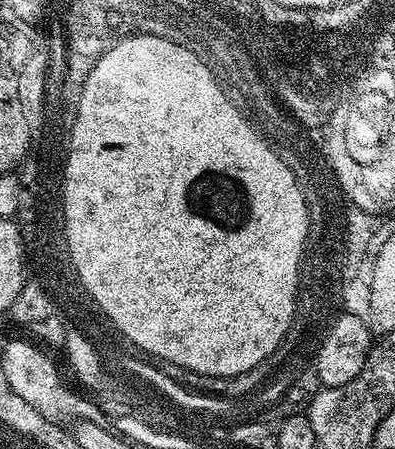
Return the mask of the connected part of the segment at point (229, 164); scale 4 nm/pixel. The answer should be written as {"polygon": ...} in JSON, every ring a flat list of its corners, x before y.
{"polygon":[[143,35,130,36,120,43,114,45,109,52,98,61,98,65,94,65,94,69,90,73,90,77,86,77,84,88,82,89,84,96,83,106,80,107,79,123,76,124,75,143,72,145,72,157,68,166,68,235,71,235,72,251,75,255,76,266,80,268,84,282,91,287,93,295,99,299,100,303,107,308,109,315,116,319,122,328,124,337,142,344,144,352,157,354,159,357,166,358,167,361,183,363,184,366,194,367,197,371,207,371,209,374,232,374,235,371,242,371,245,367,251,367,252,363,256,363,261,356,268,354,272,347,276,345,276,341,280,339,280,335,284,334,284,328,288,325,289,315,292,313,292,293,293,283,295,283,296,259,300,252,300,243,304,237,304,205,301,203,300,194,296,190,296,184,292,181,292,176,288,170,277,162,273,155,257,142,252,131,248,130,241,119,237,118,236,111,225,103,225,99,221,98,220,91,213,86,212,79,209,78,208,72,204,67,192,58,192,53,181,51,179,47,169,46,160,39,145,39]]}

